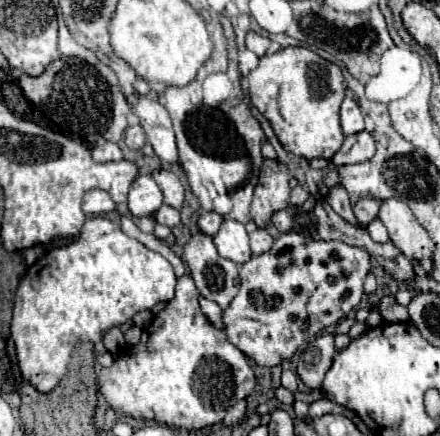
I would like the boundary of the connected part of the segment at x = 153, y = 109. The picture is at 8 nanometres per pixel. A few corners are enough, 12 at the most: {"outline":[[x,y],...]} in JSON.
{"outline":[[140,97],[136,115],[160,161],[178,163],[168,111]]}

